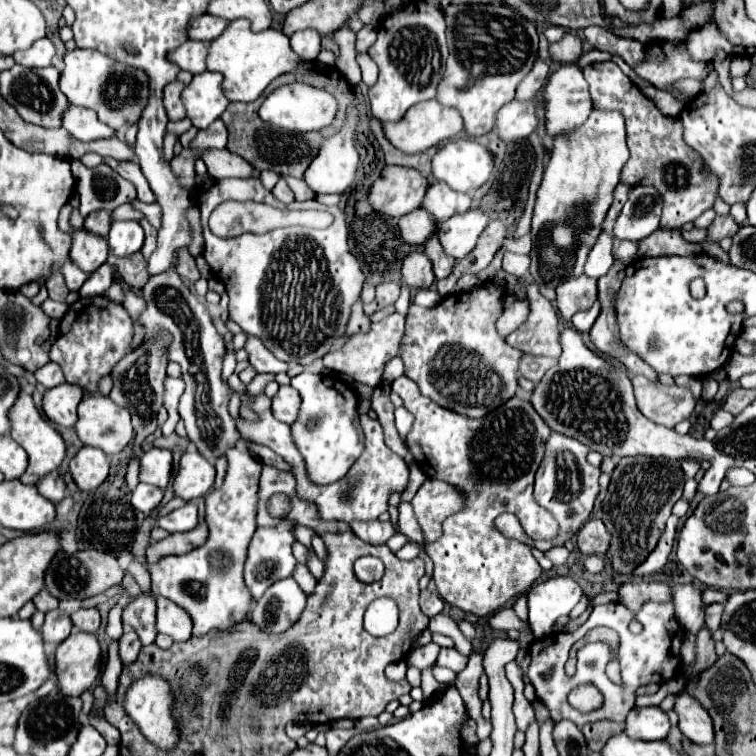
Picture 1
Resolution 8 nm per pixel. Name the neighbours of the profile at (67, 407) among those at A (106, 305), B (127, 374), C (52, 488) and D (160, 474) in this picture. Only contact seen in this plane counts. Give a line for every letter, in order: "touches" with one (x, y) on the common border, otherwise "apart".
A: touches (78, 386)
B: apart
C: apart
D: apart

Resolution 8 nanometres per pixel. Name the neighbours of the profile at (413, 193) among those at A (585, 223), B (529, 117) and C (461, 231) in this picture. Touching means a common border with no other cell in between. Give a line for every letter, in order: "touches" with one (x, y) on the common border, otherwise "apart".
A: apart
B: apart
C: apart

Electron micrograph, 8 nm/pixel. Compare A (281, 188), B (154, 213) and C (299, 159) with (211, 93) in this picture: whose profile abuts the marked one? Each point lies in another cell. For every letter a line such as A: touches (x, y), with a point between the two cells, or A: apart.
A: apart
B: apart
C: touches (224, 109)

